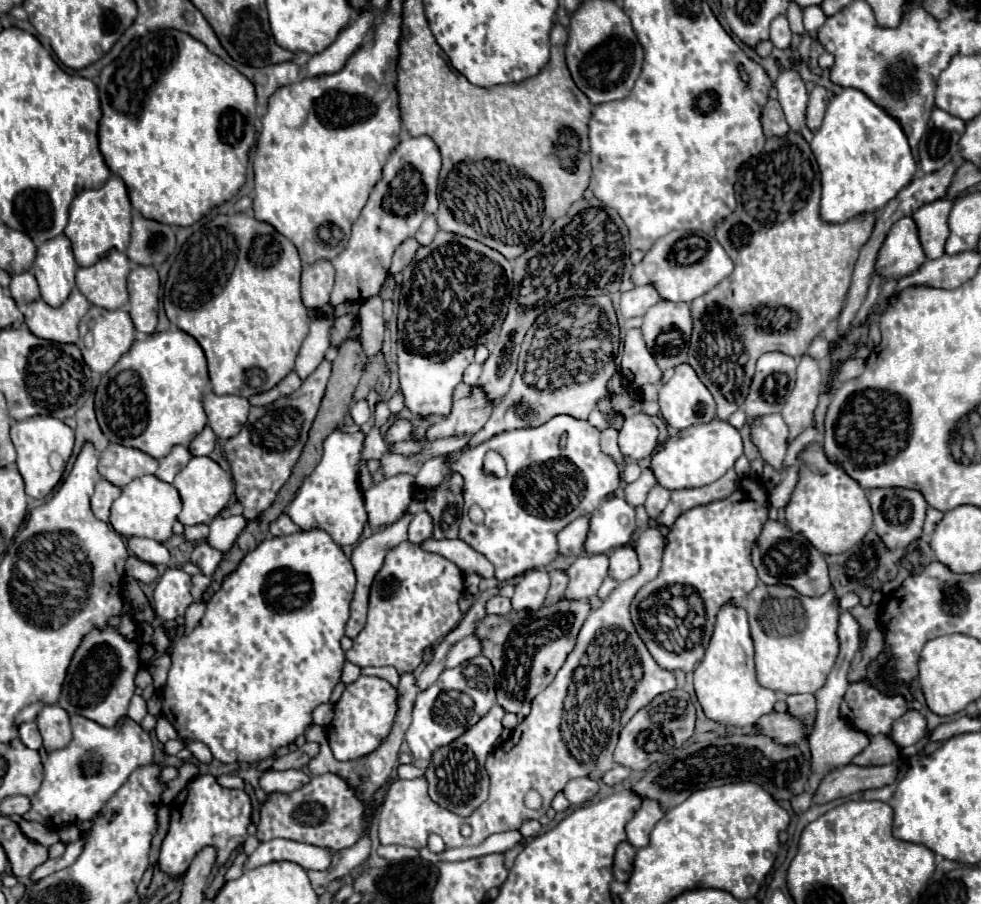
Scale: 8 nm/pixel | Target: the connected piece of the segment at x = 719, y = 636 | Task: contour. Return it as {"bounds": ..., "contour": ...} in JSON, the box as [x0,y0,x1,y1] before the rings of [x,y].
{"bounds":[694,602,778,726],"contour":[[[728,602],[718,610],[712,640],[702,662],[694,670],[694,690],[704,714],[726,726],[750,726],[760,716],[774,710],[778,696],[760,686],[754,674],[754,646],[744,608]]]}

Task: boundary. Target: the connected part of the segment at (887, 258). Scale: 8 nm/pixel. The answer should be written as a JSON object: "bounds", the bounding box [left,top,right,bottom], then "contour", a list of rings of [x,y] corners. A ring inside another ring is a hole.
{"bounds":[874,218,926,280],"contour":[[[902,218],[890,228],[878,252],[874,270],[884,280],[886,278],[898,280],[908,274],[914,274],[914,270],[918,270],[918,266],[922,266],[924,260],[926,256],[918,240],[918,230],[914,220]]]}

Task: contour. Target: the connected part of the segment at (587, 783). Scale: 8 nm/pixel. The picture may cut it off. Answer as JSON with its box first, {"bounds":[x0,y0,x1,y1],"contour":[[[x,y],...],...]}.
{"bounds":[564,778,598,806],"contour":[[[574,778],[574,780],[570,780],[566,784],[564,794],[566,794],[566,798],[570,800],[572,806],[586,804],[586,802],[596,798],[596,794],[598,794],[598,782],[592,780],[592,778]]]}

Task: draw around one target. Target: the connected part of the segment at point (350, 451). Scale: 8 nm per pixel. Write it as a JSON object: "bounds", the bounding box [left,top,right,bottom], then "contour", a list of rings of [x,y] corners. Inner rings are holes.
{"bounds":[288,430,368,546],"contour":[[[334,430],[324,440],[322,460],[318,462],[314,472],[304,480],[296,498],[288,506],[288,516],[302,530],[326,530],[338,546],[354,546],[360,540],[364,524],[368,520],[362,490],[358,484],[358,464],[362,458],[364,438],[364,432],[348,434],[342,430]]]}

